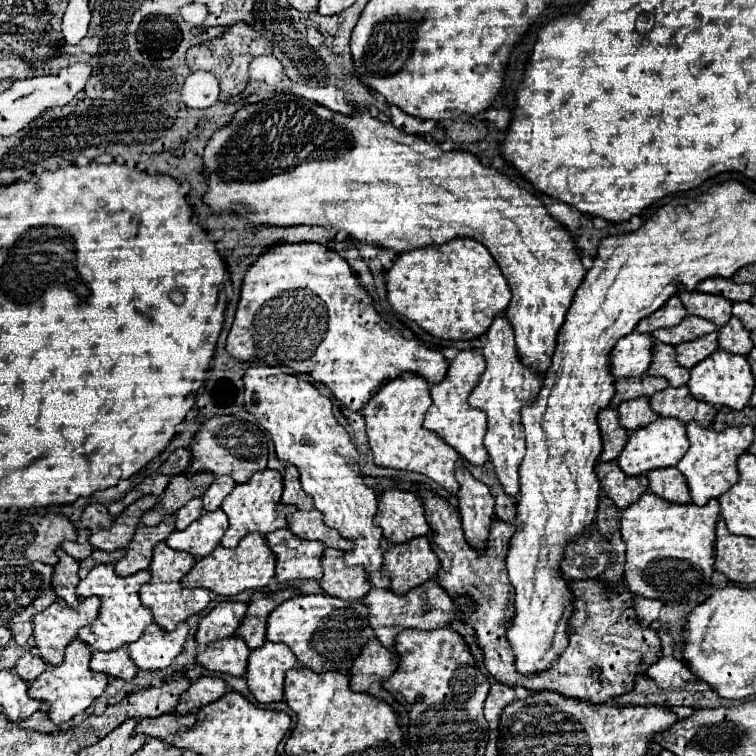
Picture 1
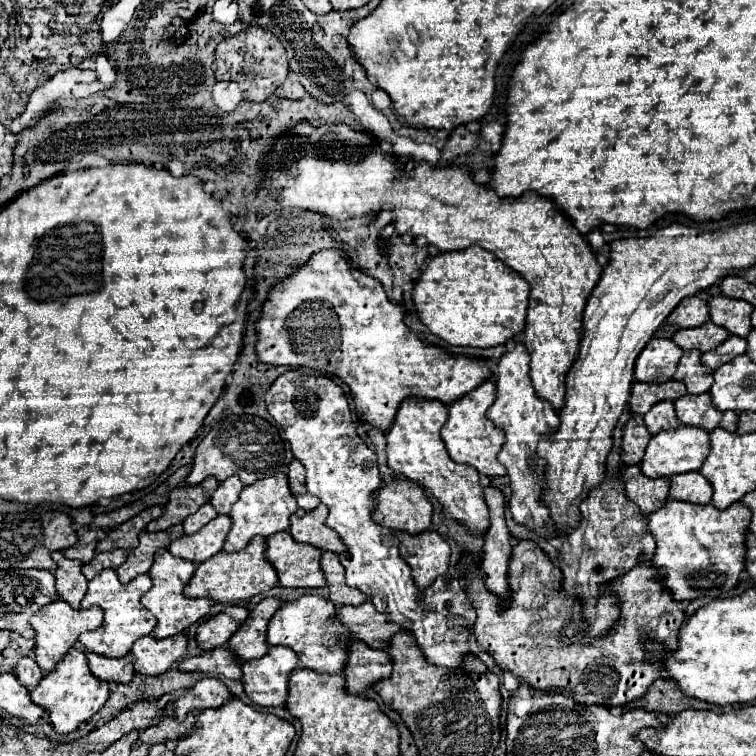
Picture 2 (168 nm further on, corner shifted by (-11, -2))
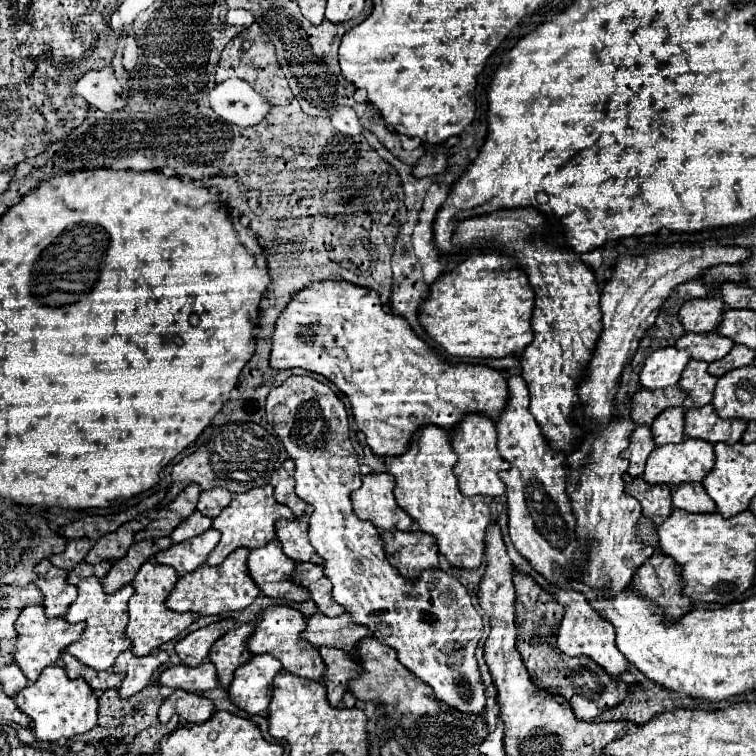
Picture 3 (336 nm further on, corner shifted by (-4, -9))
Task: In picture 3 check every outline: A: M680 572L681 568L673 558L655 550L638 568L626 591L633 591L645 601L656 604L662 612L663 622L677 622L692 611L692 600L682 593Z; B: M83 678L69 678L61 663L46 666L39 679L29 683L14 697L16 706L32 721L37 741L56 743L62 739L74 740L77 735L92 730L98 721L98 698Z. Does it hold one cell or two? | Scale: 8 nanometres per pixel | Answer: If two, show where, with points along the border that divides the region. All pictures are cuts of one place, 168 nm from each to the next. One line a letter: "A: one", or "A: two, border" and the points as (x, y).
A: one
B: one

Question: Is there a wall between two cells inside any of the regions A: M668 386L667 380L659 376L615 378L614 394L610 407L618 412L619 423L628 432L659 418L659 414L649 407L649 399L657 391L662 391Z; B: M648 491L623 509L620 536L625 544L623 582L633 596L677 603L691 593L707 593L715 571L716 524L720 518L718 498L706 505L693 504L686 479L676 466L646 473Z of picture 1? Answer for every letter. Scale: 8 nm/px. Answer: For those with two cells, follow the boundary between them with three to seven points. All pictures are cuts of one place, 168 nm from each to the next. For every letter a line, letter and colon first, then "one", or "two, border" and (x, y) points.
A: two, border (647, 398), (644, 396), (629, 398), (623, 400), (616, 408)
B: two, border (648, 491), (650, 490), (671, 502), (691, 502)

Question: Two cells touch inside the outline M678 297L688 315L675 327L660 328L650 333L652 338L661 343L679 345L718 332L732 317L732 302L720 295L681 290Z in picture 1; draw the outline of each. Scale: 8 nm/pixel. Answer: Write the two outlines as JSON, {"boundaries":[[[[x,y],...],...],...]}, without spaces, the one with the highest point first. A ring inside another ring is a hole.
{"boundaries":[[[[681,290],[678,292],[678,297],[681,304],[685,306],[687,314],[708,319],[708,321],[715,323],[717,327],[721,328],[732,317],[732,302],[720,295],[701,293],[696,290]]],[[[688,314],[681,323],[675,327],[660,328],[650,333],[652,338],[668,345],[679,345],[684,341],[693,341],[697,337],[704,337],[708,333],[718,332],[717,327],[712,321]]]]}

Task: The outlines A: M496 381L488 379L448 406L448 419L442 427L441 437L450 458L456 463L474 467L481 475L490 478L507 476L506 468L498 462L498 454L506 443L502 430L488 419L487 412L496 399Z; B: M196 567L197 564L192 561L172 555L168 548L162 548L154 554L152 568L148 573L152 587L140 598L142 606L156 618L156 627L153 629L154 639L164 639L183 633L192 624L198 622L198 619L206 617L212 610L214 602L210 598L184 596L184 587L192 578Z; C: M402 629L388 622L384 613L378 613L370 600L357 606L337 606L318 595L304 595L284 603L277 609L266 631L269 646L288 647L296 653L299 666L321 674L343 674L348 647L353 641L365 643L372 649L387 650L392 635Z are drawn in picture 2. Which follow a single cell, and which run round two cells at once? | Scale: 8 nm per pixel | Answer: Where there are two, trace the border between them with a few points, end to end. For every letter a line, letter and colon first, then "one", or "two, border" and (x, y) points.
A: one
B: one
C: two, border (337, 606), (333, 616), (347, 628), (355, 639)

